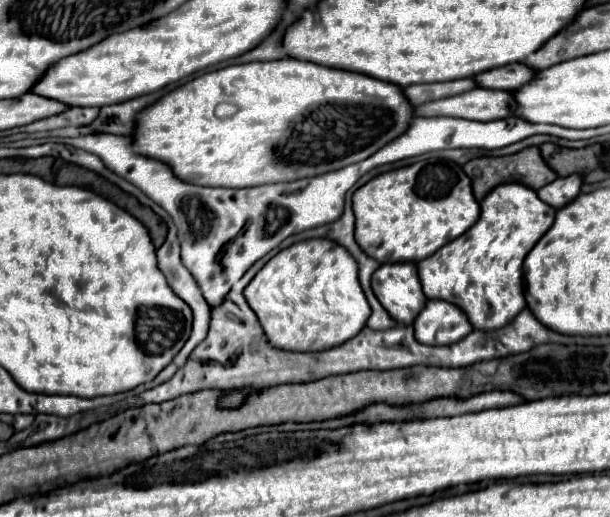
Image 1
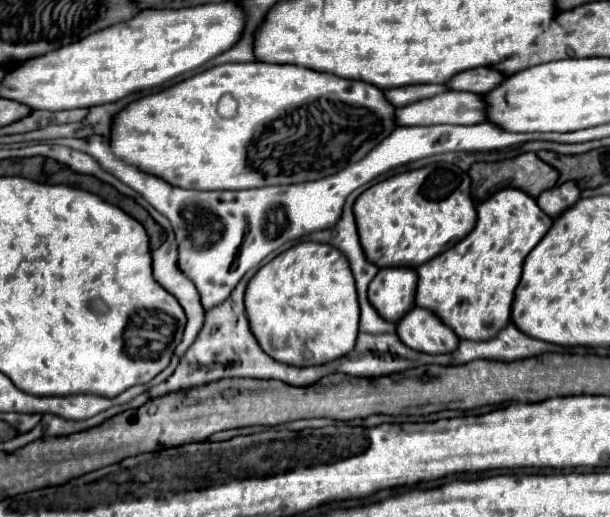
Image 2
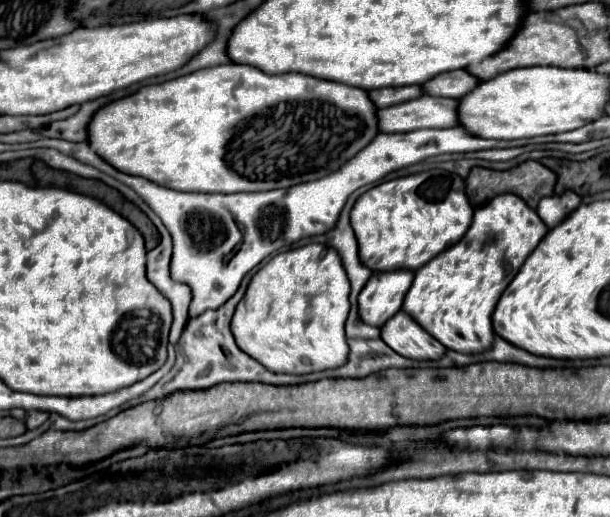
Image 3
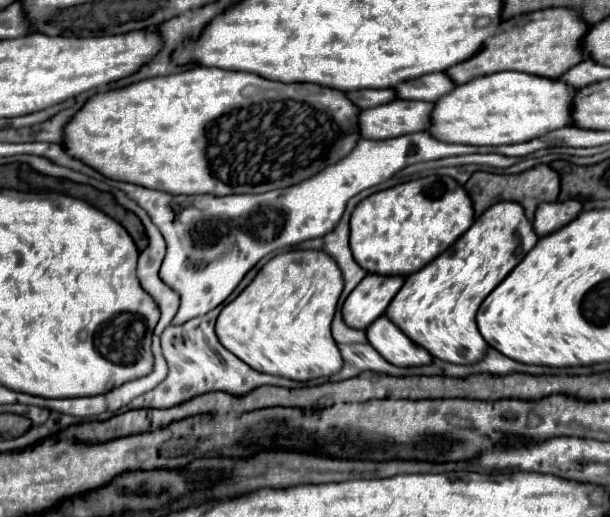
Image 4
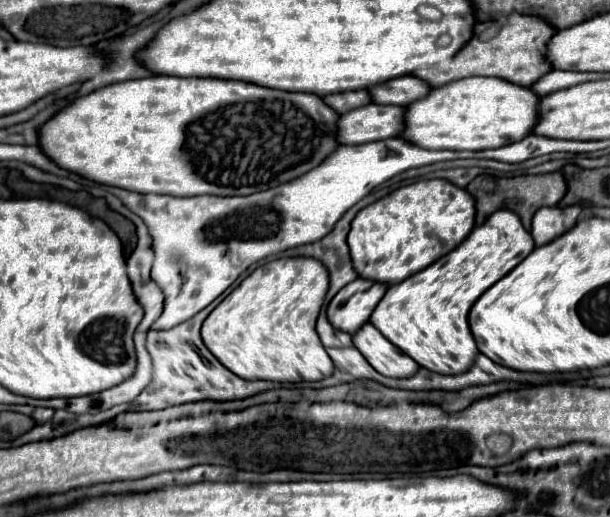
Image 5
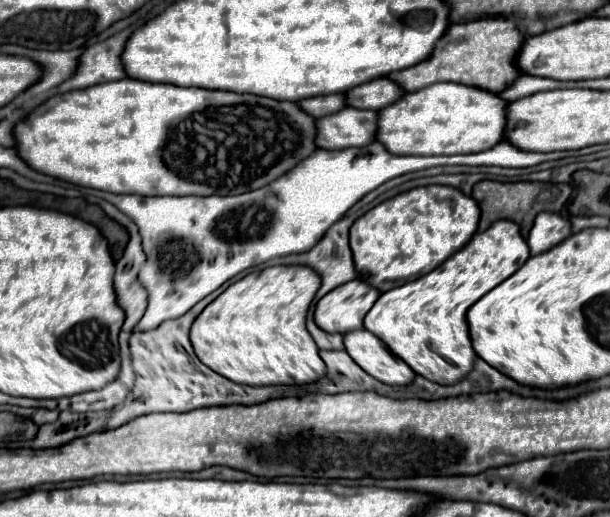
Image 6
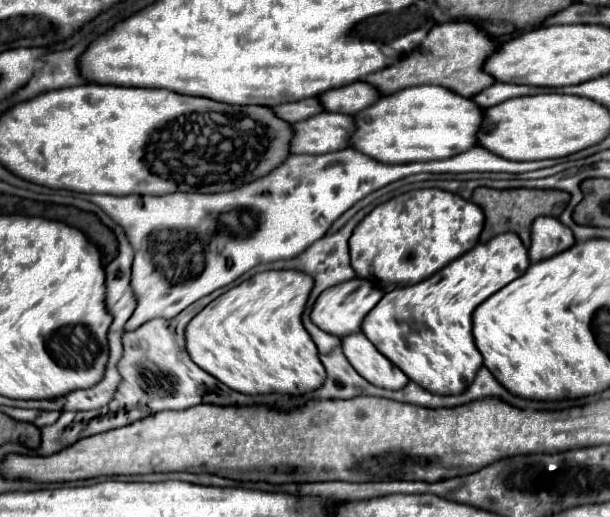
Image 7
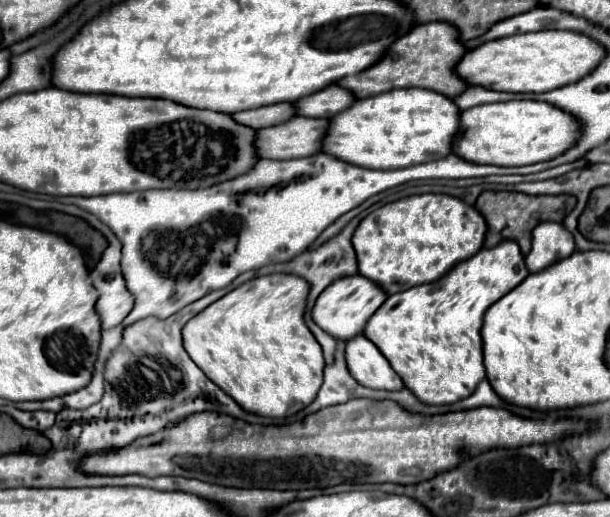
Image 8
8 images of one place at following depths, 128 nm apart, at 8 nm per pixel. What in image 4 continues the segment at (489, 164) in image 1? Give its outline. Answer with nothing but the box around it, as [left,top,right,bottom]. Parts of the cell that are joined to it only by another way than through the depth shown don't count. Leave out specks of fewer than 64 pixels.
[464,164,560,220]

